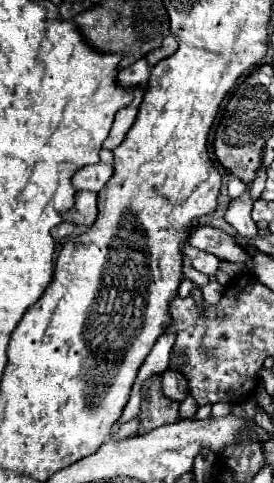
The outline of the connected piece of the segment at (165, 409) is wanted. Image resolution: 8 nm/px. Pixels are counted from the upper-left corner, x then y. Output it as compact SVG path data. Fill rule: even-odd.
M153 376L145 384L149 386L149 402L141 402L141 414L139 414L141 428L139 428L139 434L179 420L179 404L171 402L169 398L163 396L161 376Z

